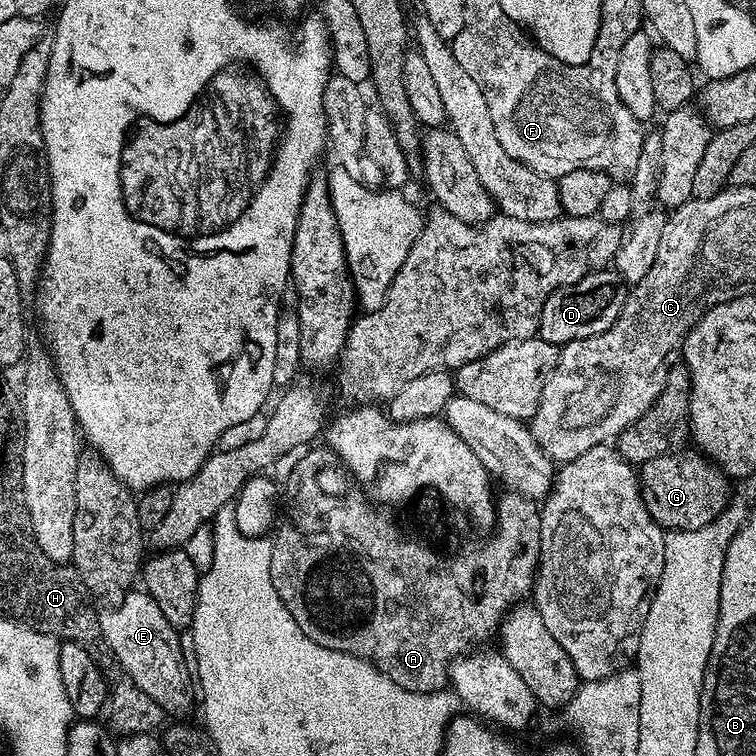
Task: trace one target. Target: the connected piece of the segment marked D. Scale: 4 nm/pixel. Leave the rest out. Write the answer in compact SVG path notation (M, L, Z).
M614 270L591 272L586 278L554 290L542 306L539 339L550 346L563 346L591 336L600 336L619 318L630 288Z

